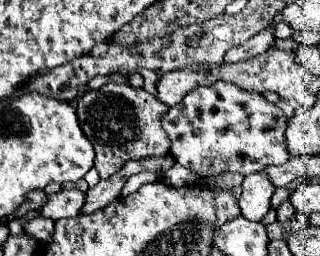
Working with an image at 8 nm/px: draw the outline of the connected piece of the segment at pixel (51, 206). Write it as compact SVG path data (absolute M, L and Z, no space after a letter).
M62 189L62 191L46 197L46 203L40 207L40 215L50 217L52 221L58 221L62 217L78 215L82 205L84 205L84 193L82 191Z

